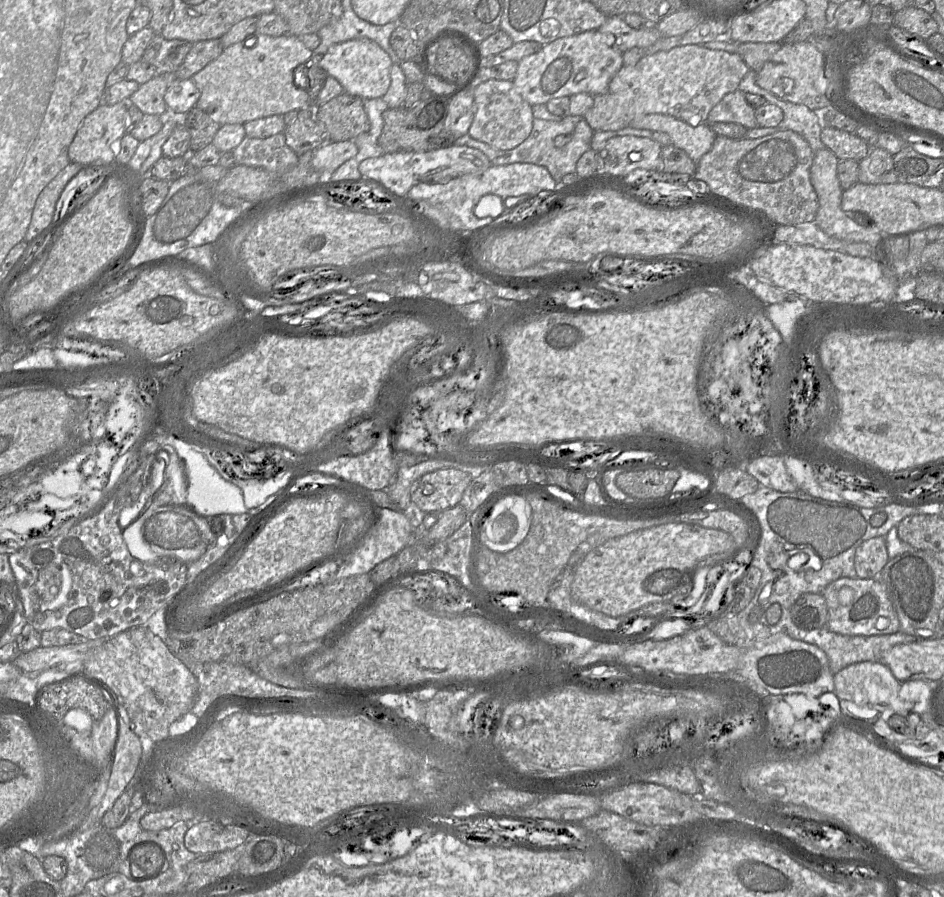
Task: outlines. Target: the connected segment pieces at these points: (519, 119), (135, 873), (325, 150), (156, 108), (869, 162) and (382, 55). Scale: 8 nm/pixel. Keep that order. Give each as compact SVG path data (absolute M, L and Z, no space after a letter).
M489 79L473 86L475 115L468 134L499 150L510 150L530 134L533 123L532 106L517 92L513 81Z
M155 843L135 845L119 866L119 873L130 879L150 879L169 869L163 850Z
M353 140L341 142L327 141L313 151L312 167L327 175L331 175L340 165L357 154L357 146Z
M157 74L149 81L140 84L129 97L128 104L137 106L143 114L167 116L168 107L164 95L168 89L171 76Z
M870 147L869 154L859 161L858 182L892 184L897 182L893 156L879 147Z
M367 38L332 45L318 64L340 82L345 93L362 99L382 98L390 86L391 58L376 42Z

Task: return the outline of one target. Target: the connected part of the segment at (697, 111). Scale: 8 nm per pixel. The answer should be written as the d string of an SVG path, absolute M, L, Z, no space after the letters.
M689 44L668 51L646 54L633 66L624 66L611 80L606 94L594 96L594 104L583 115L593 131L617 131L629 127L635 116L659 113L671 115L696 127L707 123L711 109L728 93L738 89L749 68L738 53L712 50L702 45Z

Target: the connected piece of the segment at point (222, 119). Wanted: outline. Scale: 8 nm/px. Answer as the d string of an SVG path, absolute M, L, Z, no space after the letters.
M256 33L254 36L256 44L253 48L245 47L244 41L230 45L191 78L200 90L196 107L220 125L244 124L311 107L306 89L294 84L293 72L308 67L313 51L303 44L300 37L289 33L281 36Z

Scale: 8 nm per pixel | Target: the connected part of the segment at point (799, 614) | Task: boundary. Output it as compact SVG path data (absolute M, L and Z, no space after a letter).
M804 593L791 608L793 622L805 630L825 627L827 615L827 602L822 593Z

